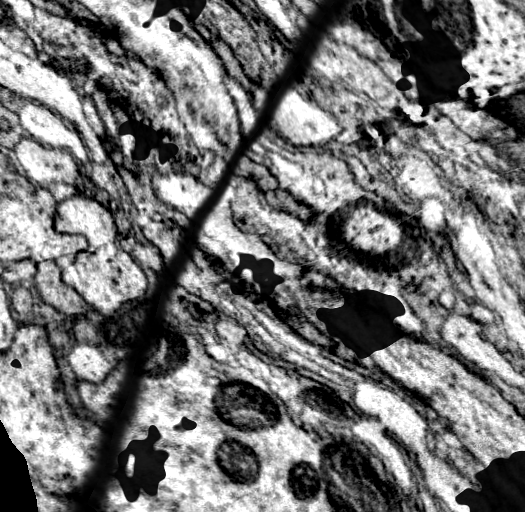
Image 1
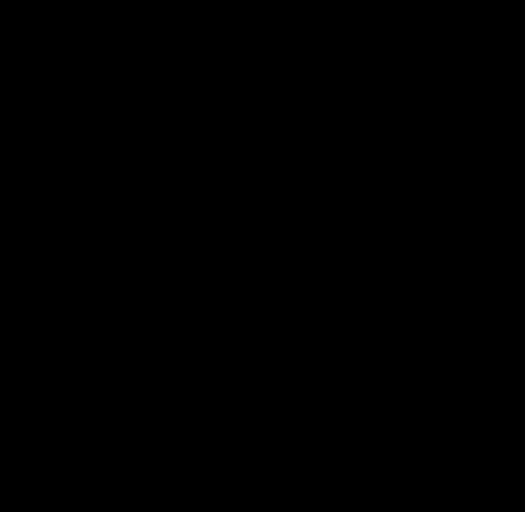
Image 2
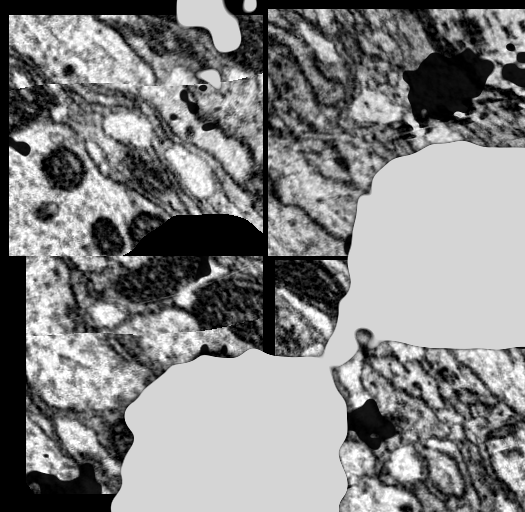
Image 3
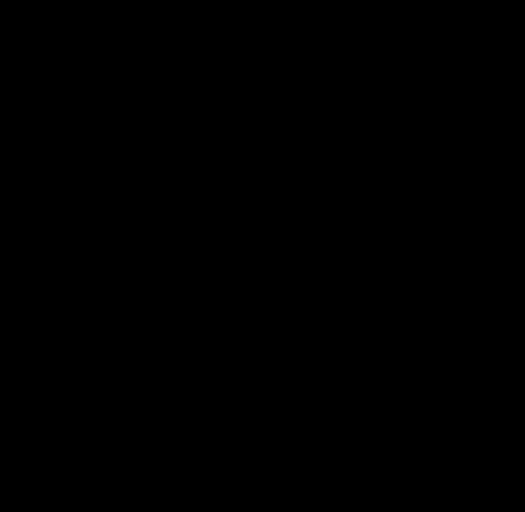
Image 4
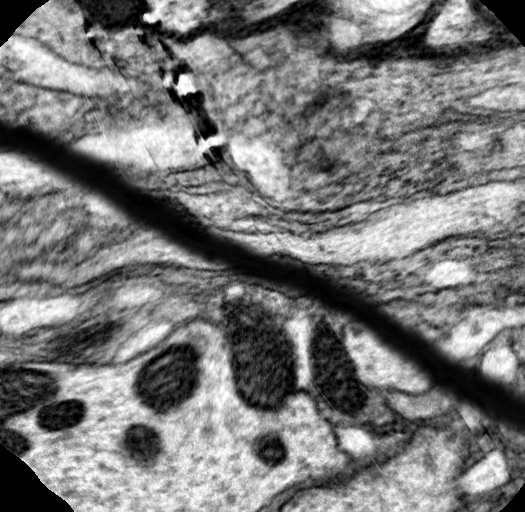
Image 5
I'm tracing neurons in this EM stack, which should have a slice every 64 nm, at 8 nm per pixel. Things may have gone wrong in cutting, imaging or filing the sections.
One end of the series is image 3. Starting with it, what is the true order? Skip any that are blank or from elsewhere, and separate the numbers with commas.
3, 5, 1

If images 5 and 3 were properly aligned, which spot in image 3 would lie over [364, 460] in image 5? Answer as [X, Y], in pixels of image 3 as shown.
[84, 323]

